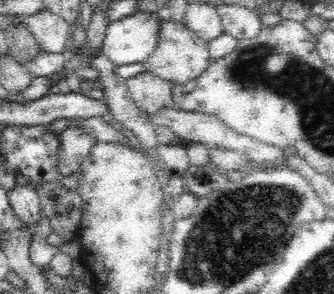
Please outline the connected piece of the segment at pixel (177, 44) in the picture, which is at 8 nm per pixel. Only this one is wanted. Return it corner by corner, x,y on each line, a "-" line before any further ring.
167,20
160,24
159,43
155,52
144,61
145,71
173,84
199,77
211,63
208,43
196,37
183,22

